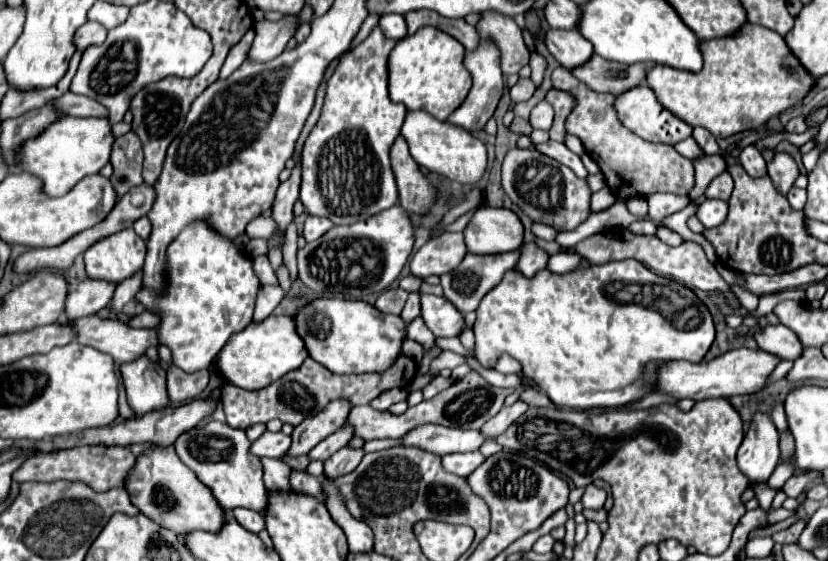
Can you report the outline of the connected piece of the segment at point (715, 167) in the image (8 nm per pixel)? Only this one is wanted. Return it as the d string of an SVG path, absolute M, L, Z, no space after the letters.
M702 155L698 159L692 161L694 169L698 173L698 187L694 187L688 197L690 199L698 199L700 195L704 195L704 189L708 187L708 181L714 179L716 175L720 175L726 169L726 159L722 155Z

